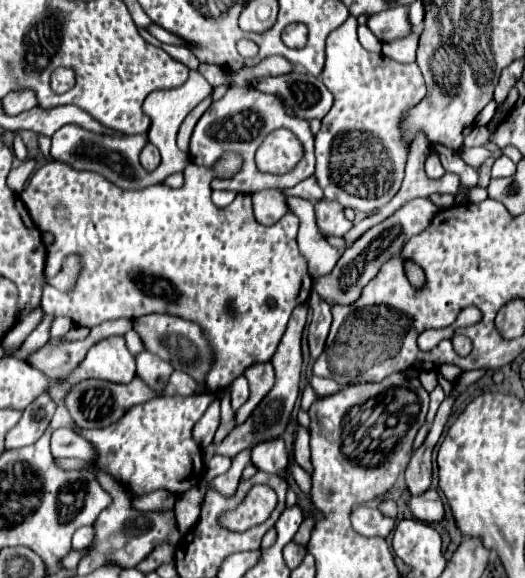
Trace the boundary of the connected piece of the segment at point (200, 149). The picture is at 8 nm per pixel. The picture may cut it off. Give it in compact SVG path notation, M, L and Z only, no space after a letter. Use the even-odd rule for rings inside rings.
M230 86L228 92L224 94L224 98L220 98L218 102L214 102L198 120L192 138L190 138L190 158L194 164L198 166L206 166L212 168L224 152L240 152L242 158L242 166L240 172L236 172L232 178L228 180L212 180L212 188L222 188L222 190L234 190L234 192L242 192L242 194L254 194L258 190L264 188L292 188L298 182L310 178L314 174L314 136L310 132L308 122L296 116L286 114L282 102L272 96L272 94L264 94L252 86ZM276 128L288 128L292 130L300 142L304 144L304 158L300 160L300 164L282 176L274 176L274 174L264 174L256 168L254 164L254 152L260 146L260 140L270 134L270 130Z

